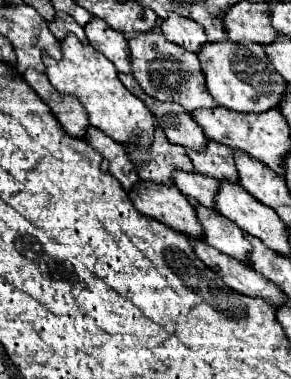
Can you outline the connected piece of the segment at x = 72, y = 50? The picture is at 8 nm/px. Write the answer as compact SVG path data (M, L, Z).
M67 34L61 42L61 60L55 60L51 56L45 56L45 66L47 66L47 76L51 84L57 88L61 94L71 94L75 96L81 106L87 110L89 124L103 130L107 136L115 138L117 142L135 142L139 146L149 146L153 140L153 126L155 118L145 106L143 100L133 96L117 78L117 70L113 64L97 52L91 44L83 44L77 36Z

